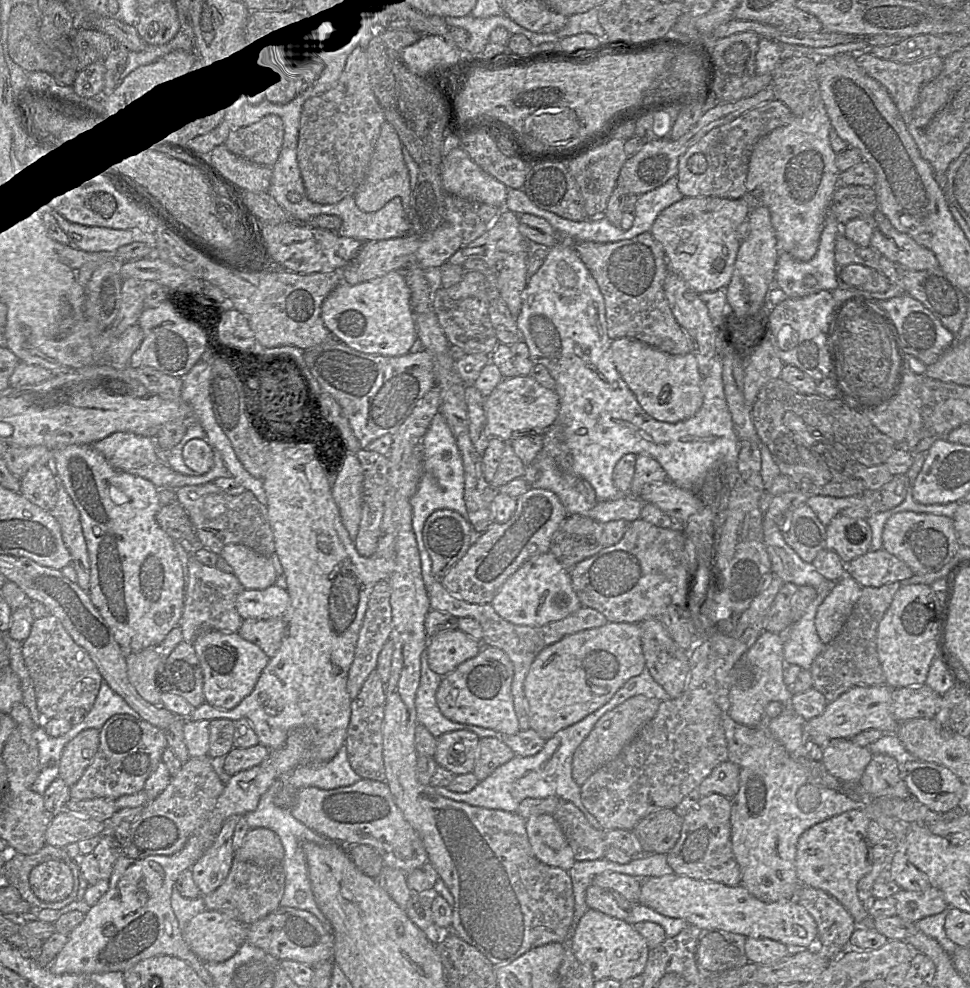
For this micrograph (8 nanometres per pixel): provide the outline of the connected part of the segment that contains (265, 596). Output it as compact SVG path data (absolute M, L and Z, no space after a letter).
M272 585L263 590L244 589L237 597L236 609L243 620L282 618L288 603L287 589Z

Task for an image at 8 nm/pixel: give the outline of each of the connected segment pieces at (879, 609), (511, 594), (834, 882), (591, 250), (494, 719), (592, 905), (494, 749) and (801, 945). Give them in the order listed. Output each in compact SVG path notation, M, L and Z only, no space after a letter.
M900 582L881 587L863 587L852 612L839 634L814 659L810 671L813 687L822 693L828 703L834 702L843 693L855 686L880 686L886 683L876 648L879 622L890 606Z
M550 552L531 558L500 587L490 605L504 620L516 625L538 627L562 620L581 607L569 571Z
M849 810L841 815L827 819L806 830L798 839L795 858L796 872L802 886L820 889L837 899L850 913L857 926L862 922L871 924L873 919L868 913L869 904L865 904L858 894L858 882L868 874L875 864L872 845L869 843L867 828L871 822L863 810Z
M651 232L612 243L577 241L574 249L596 280L604 297L607 334L611 340L628 337L670 355L692 352L690 337L676 321L664 293L669 266Z
M484 646L476 656L442 677L436 692L437 706L453 722L491 729L502 735L516 734L520 729L511 692L513 672L513 664L503 650Z
M594 884L587 888L586 904L589 909L600 911L620 920L627 919L633 906L618 892Z
M499 736L481 738L472 773L478 781L482 781L514 756L513 751Z
M677 874L640 880L640 904L661 915L684 919L701 930L720 929L746 938L772 939L788 946L789 955L817 945L817 924L795 900L765 903L751 895L742 885L727 886Z

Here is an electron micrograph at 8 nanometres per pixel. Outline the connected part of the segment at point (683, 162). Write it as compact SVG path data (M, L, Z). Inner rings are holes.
M774 99L712 129L679 158L676 174L679 191L684 197L743 198L754 146L763 136L789 123L793 117L783 102Z

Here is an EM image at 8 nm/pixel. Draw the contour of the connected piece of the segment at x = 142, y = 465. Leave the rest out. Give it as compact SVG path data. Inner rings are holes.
M197 421L190 422L180 443L166 452L167 461L161 461L158 458L156 454L156 442L154 438L140 436L133 433L115 432L101 441L94 443L93 447L105 457L105 459L113 468L143 477L153 483L158 489L177 490L184 486L202 485L208 481L212 483L217 478L231 476L230 474L223 474L223 472L221 472L221 468L218 467L217 458L215 456L221 455L221 453L216 451L215 447L209 443L209 439L206 437L206 432ZM191 439L203 439L211 446L213 450L214 465L212 469L204 475L196 475L184 463L182 449L184 445ZM168 465L174 471L180 474L172 472Z

